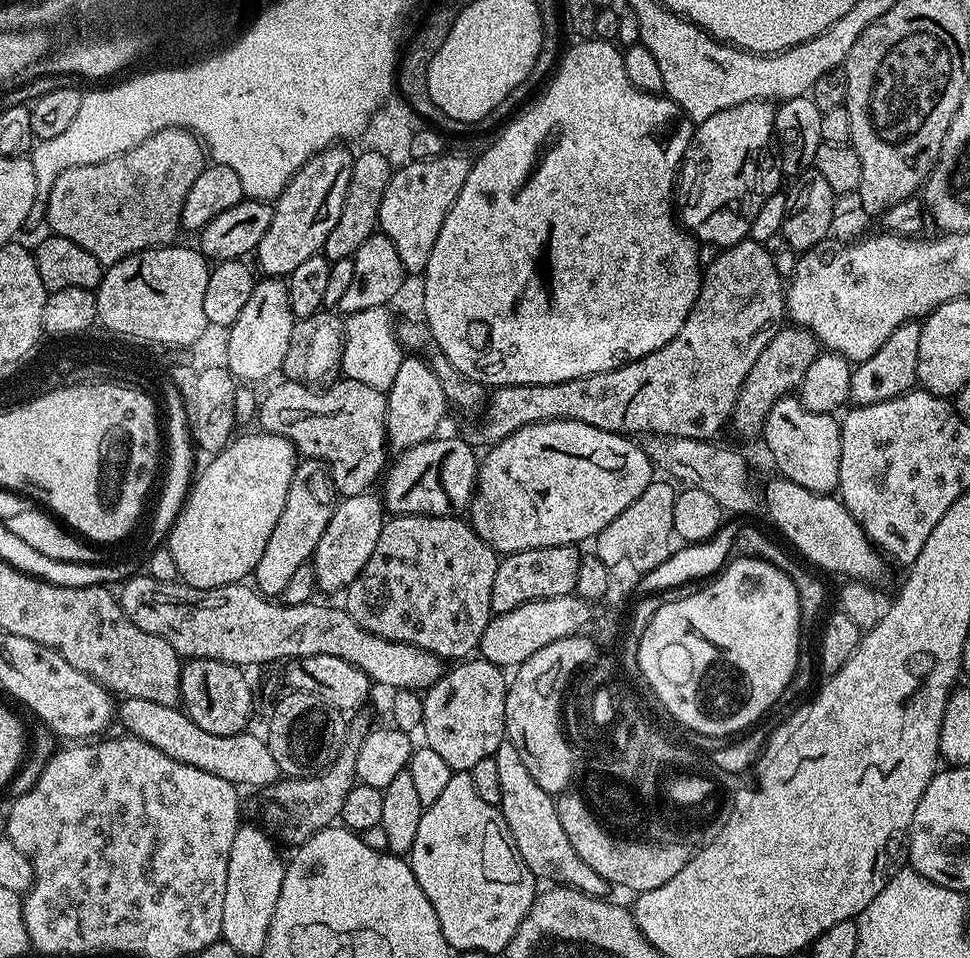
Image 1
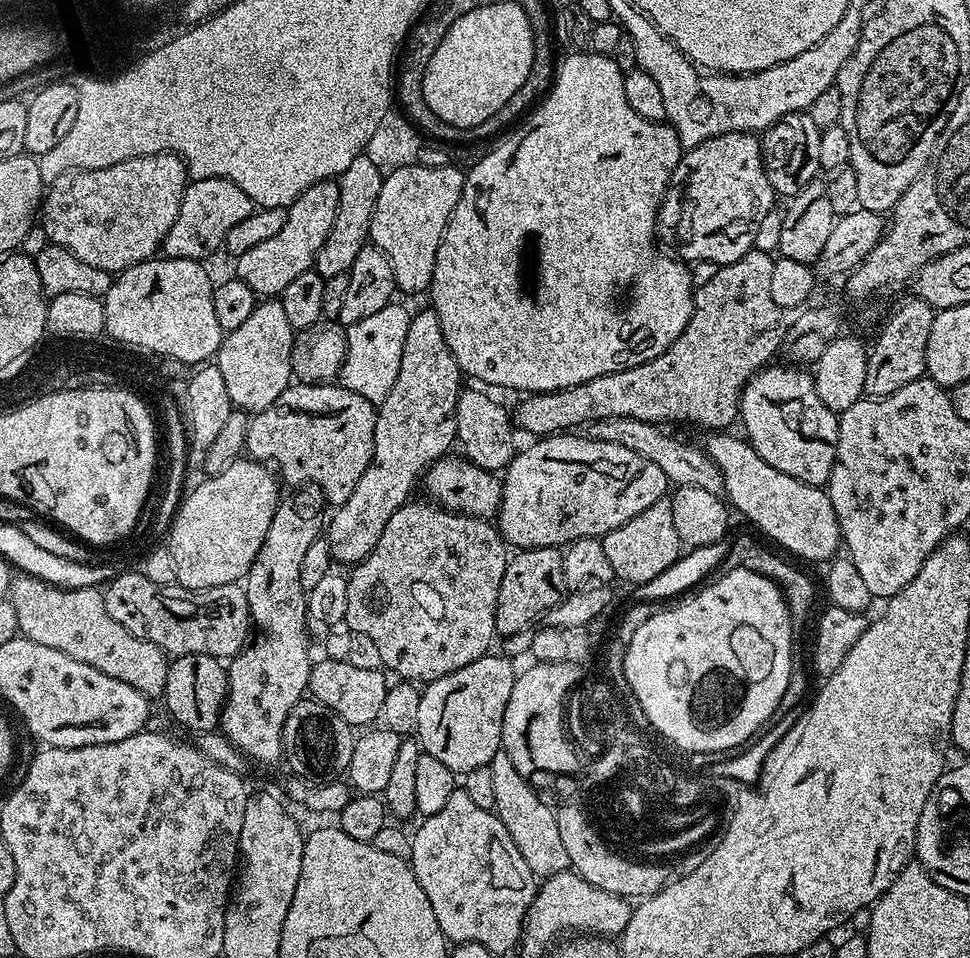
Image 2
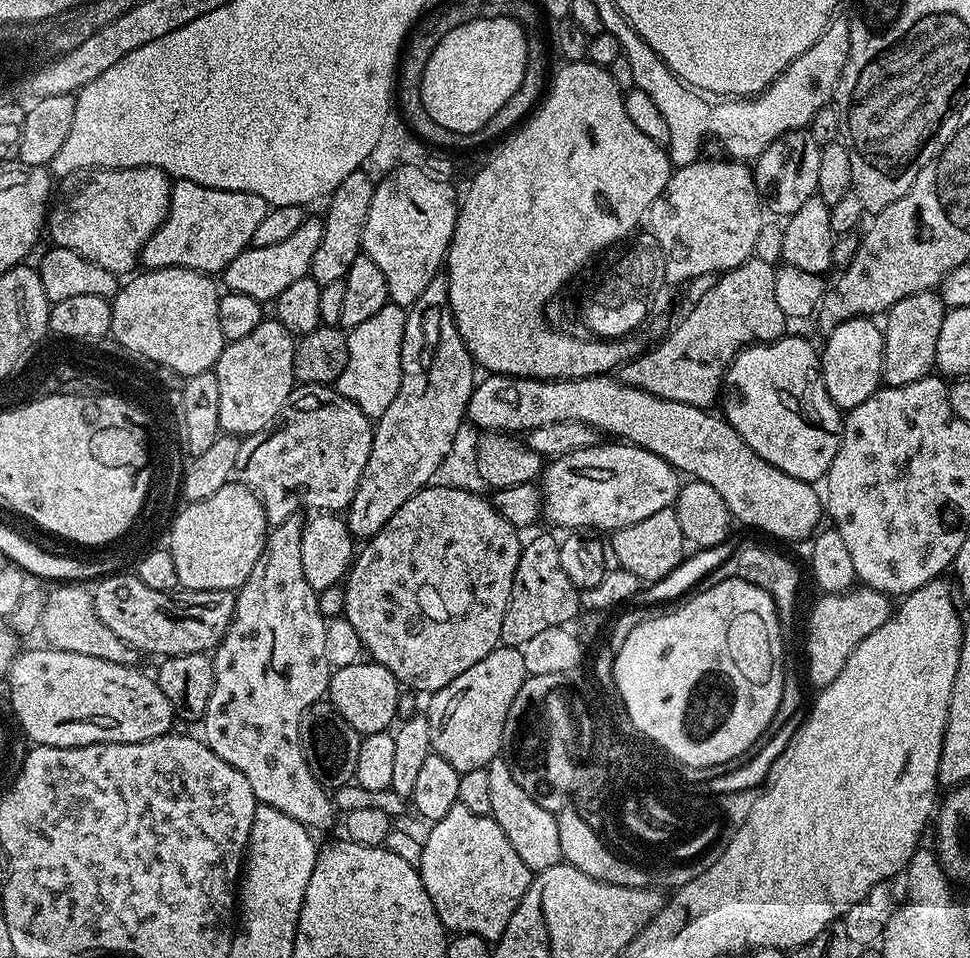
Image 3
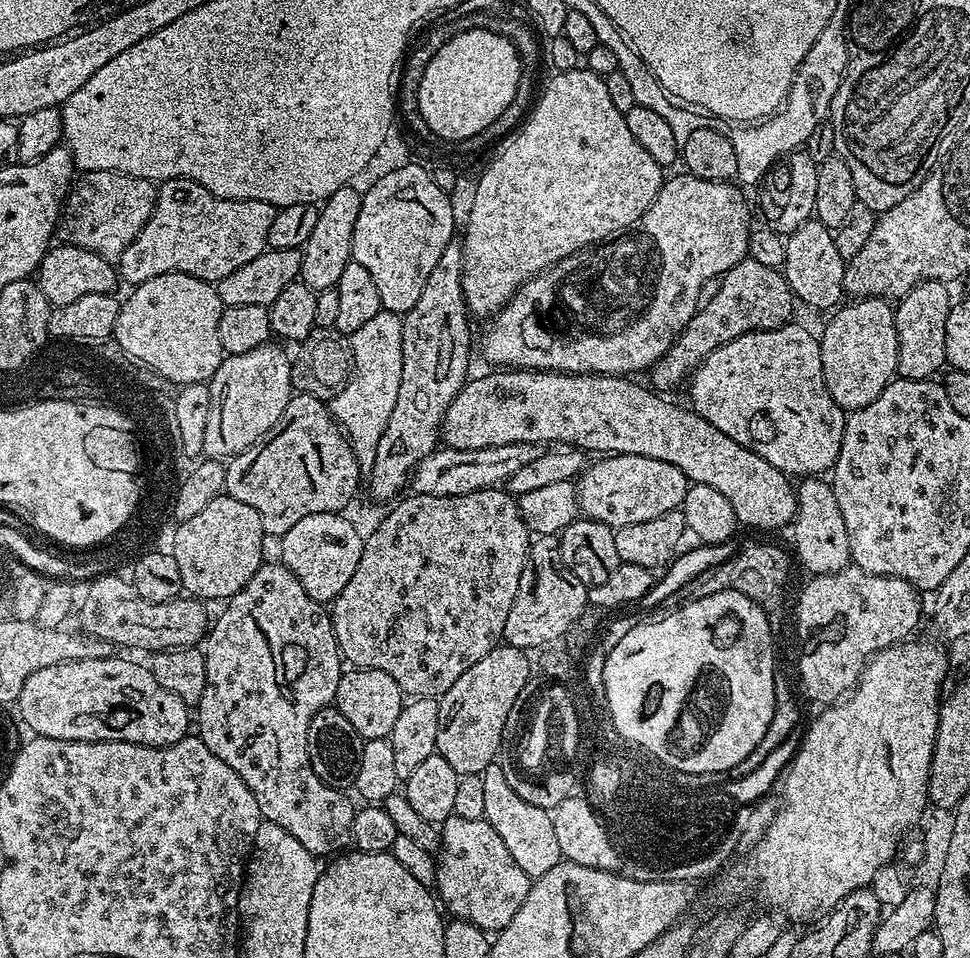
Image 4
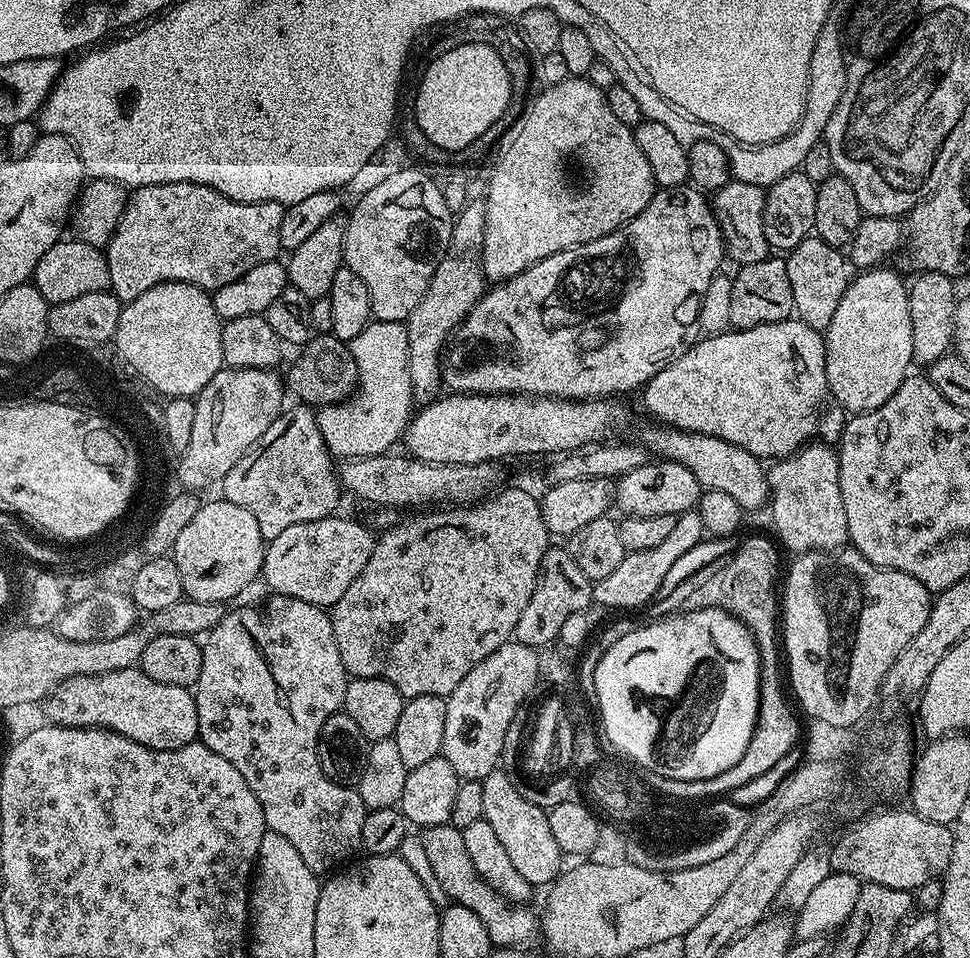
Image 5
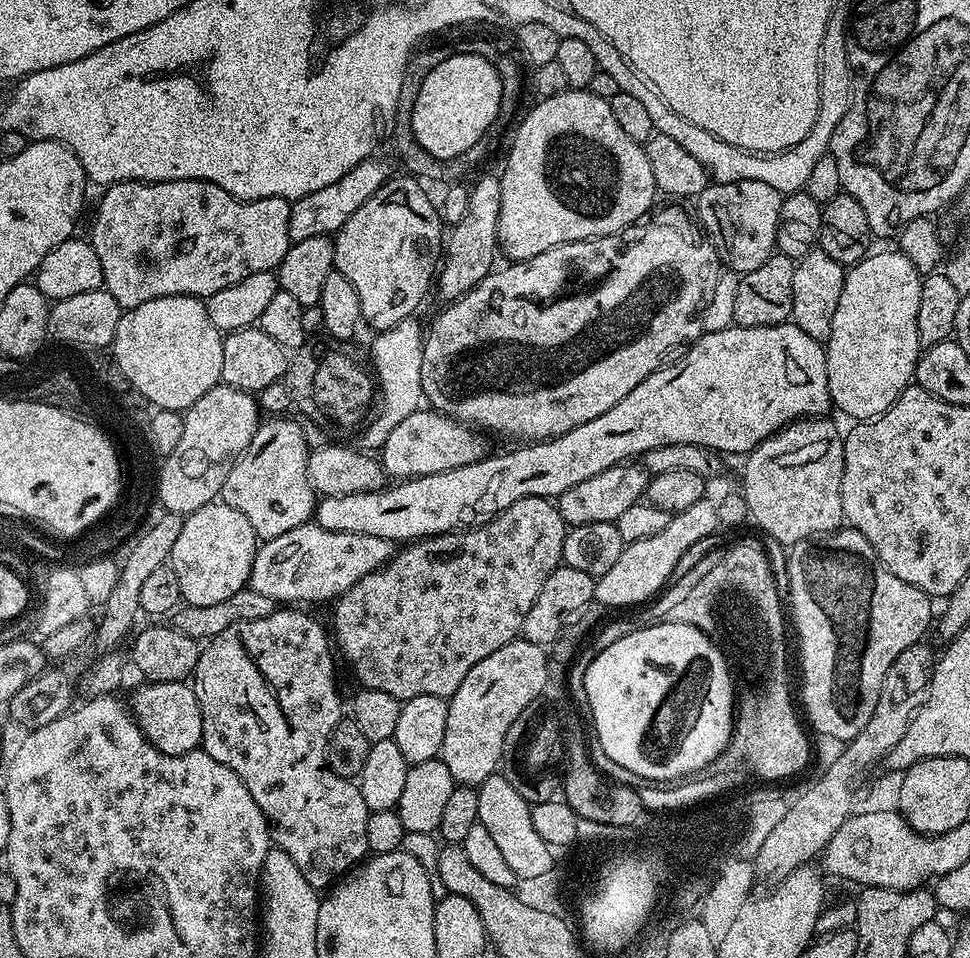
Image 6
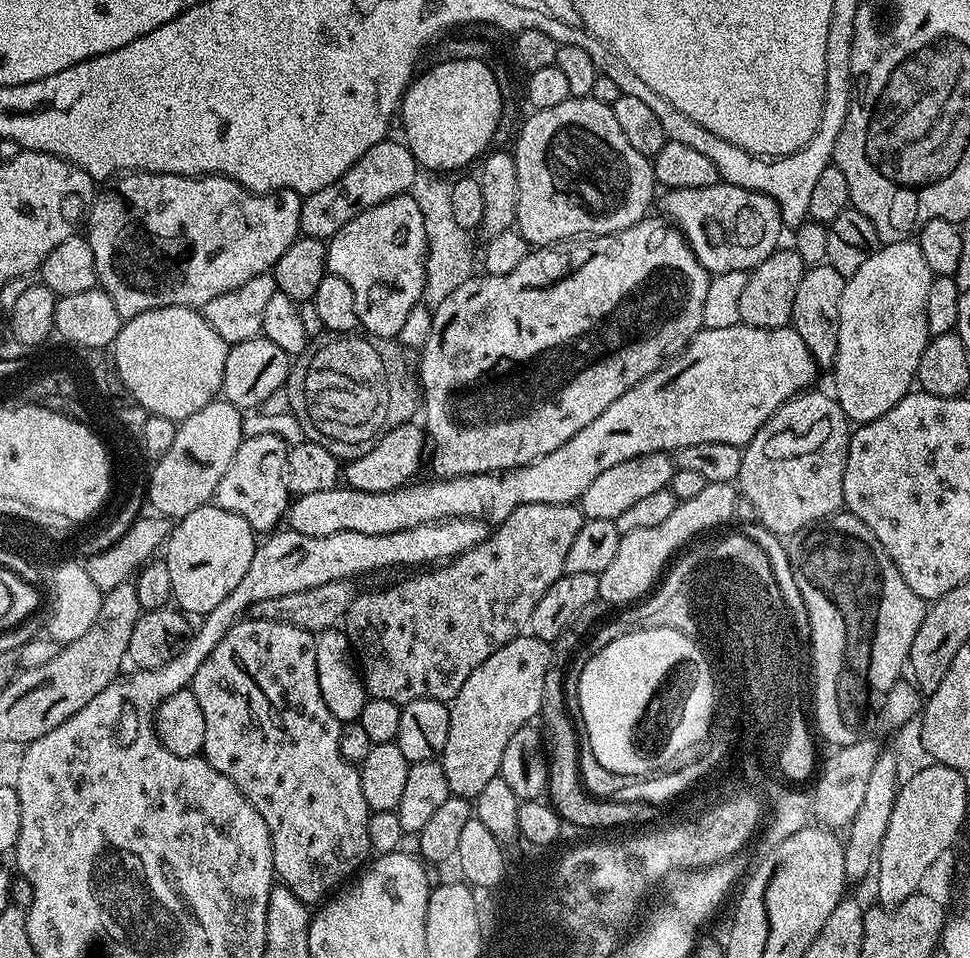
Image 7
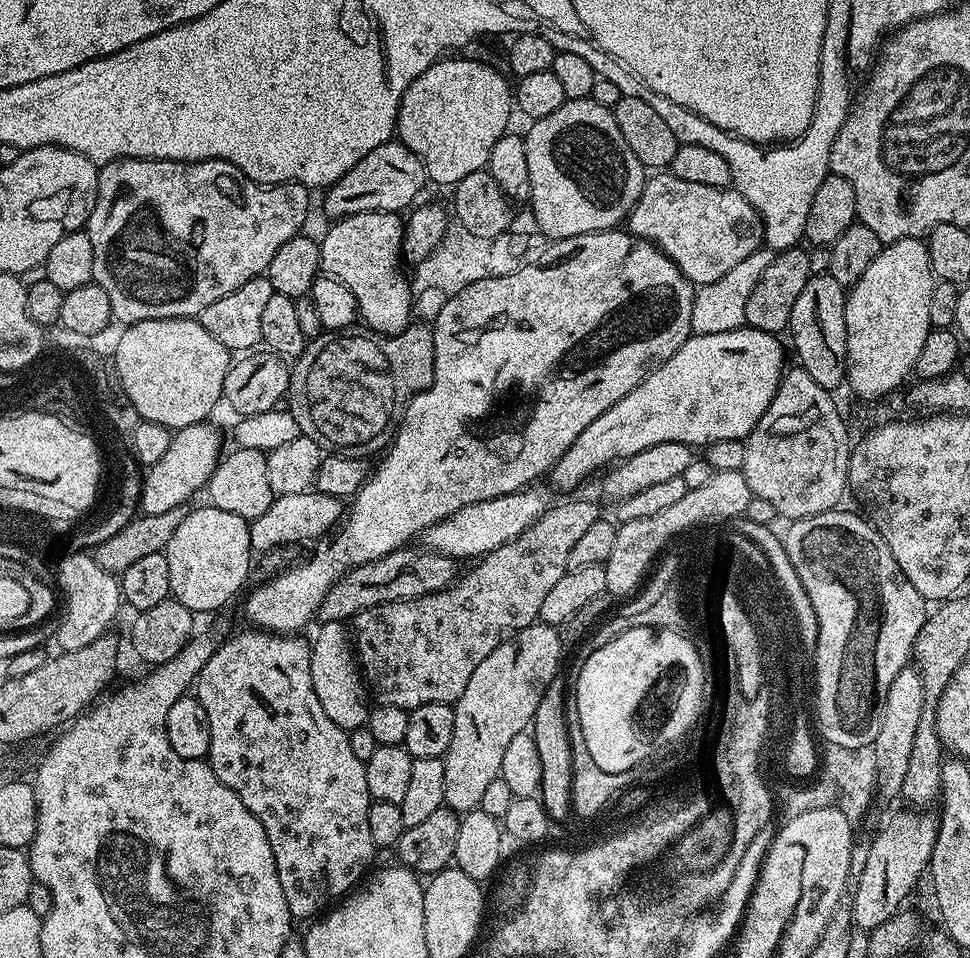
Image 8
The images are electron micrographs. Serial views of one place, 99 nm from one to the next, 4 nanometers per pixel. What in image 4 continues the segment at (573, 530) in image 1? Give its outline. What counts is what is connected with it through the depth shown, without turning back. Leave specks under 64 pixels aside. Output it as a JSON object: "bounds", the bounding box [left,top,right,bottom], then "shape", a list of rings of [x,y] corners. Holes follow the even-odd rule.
{"bounds":[575,454,689,530],"shape":[[[608,454],[593,459],[580,473],[575,486],[581,513],[587,519],[609,524],[615,530],[634,526],[634,522],[647,522],[649,518],[658,518],[658,514],[666,514],[666,510],[680,508],[689,483],[686,474],[682,474],[678,466],[670,466],[670,462],[658,462],[658,458],[642,458],[634,454]]]}

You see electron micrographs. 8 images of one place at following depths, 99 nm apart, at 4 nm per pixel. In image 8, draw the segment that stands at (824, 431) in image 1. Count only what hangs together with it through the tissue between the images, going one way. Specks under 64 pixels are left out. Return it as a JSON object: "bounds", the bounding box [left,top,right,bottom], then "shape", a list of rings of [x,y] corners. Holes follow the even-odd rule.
{"bounds":[249,326,785,553],"shape":[[[747,326],[732,329],[728,333],[689,336],[688,341],[665,364],[653,368],[641,384],[626,394],[626,398],[614,402],[606,414],[598,414],[598,418],[594,418],[594,422],[590,422],[590,426],[586,426],[586,430],[574,438],[570,450],[566,450],[566,454],[562,454],[562,458],[553,466],[550,480],[560,488],[580,484],[599,468],[607,469],[662,442],[707,446],[723,440],[744,440],[754,430],[754,426],[758,426],[762,414],[766,414],[780,379],[785,374],[784,348],[780,345],[780,339],[779,335]],[[315,490],[276,496],[270,510],[266,510],[266,514],[258,514],[258,518],[249,523],[253,553],[272,552],[275,548],[286,547],[287,544],[304,544],[307,540],[319,541],[341,523],[345,512],[346,504],[341,497],[322,494]]]}

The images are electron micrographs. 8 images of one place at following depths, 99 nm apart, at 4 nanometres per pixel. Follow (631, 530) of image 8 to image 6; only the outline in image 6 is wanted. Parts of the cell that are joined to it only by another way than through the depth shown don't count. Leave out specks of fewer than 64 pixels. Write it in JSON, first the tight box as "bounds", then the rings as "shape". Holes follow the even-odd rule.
{"bounds":[595,498,721,608],"shape":[[[705,498],[694,502],[694,506],[686,506],[686,510],[673,512],[670,523],[661,532],[642,538],[642,542],[625,544],[614,566],[610,566],[610,570],[596,580],[595,603],[605,604],[608,608],[632,608],[635,604],[644,604],[648,599],[660,596],[672,580],[674,568],[681,561],[682,554],[694,542],[701,541],[721,527],[716,504],[710,500]]]}

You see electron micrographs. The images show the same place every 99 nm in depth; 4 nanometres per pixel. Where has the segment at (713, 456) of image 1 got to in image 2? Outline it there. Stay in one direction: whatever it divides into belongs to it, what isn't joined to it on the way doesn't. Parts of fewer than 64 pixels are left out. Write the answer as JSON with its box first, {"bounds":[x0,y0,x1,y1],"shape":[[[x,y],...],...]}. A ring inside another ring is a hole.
{"bounds":[586,418,724,494],"shape":[[[602,418],[590,422],[586,426],[586,435],[598,442],[614,442],[618,446],[626,446],[626,450],[634,450],[634,454],[642,454],[654,466],[662,469],[662,474],[676,486],[698,486],[701,490],[710,490],[720,494],[724,490],[724,475],[718,466],[709,458],[703,447],[695,448],[692,444],[683,444],[676,436],[664,432],[661,425],[651,424],[638,418]]]}

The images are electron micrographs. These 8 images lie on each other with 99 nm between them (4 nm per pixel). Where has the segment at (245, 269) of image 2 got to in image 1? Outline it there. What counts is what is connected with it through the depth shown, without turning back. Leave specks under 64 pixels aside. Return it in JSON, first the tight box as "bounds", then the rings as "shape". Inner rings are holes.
{"bounds":[254,146,354,278],"shape":[[[344,146],[327,148],[309,158],[275,200],[270,230],[266,230],[254,253],[255,267],[260,267],[265,277],[286,278],[296,267],[302,266],[306,258],[323,253],[326,238],[330,238],[330,230],[334,230],[338,214],[342,214],[346,190],[350,186],[354,156],[340,147]]]}

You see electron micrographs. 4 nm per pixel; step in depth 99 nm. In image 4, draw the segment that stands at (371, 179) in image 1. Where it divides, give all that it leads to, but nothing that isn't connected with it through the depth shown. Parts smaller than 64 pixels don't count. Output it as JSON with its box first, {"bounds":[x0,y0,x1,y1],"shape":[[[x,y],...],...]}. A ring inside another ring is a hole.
{"bounds":[299,186,363,293],"shape":[[[351,186],[334,190],[328,200],[319,205],[318,222],[314,226],[314,234],[304,243],[300,252],[299,279],[310,286],[316,293],[335,288],[338,278],[342,278],[342,270],[353,260],[352,243],[354,242],[354,222],[358,222],[358,210],[362,210],[363,195]]]}

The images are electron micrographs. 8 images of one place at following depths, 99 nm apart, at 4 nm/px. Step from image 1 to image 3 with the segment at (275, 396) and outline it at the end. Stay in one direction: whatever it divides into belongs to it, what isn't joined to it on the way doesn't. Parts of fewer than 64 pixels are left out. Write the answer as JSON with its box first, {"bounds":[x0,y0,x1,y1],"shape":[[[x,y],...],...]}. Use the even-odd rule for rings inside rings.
{"bounds":[234,384,373,526],"shape":[[[300,384],[293,387],[291,399],[304,401],[297,408],[285,406],[279,414],[275,427],[269,426],[263,432],[255,432],[254,435],[240,440],[238,462],[234,473],[239,483],[246,485],[260,497],[264,516],[272,526],[286,522],[290,517],[297,515],[303,504],[308,508],[316,508],[312,510],[327,510],[332,514],[347,509],[348,503],[358,490],[362,470],[366,470],[366,462],[370,458],[372,449],[373,421],[369,420],[366,414],[362,414],[362,410],[358,410],[358,406],[350,402],[350,398],[338,394],[335,387]]]}

